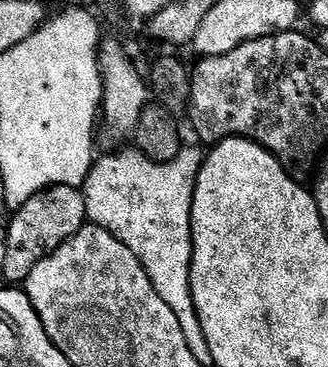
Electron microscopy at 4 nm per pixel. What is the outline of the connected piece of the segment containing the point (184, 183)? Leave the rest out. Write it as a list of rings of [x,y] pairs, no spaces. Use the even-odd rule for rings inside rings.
[[[184,146],[177,157],[168,163],[158,163],[138,149],[119,149],[114,153],[104,154],[103,159],[94,160],[87,182],[82,188],[87,202],[87,217],[94,226],[105,229],[118,237],[127,248],[134,253],[137,261],[149,273],[149,281],[153,281],[153,289],[165,301],[165,305],[179,309],[191,298],[191,206],[195,182],[199,176],[199,168],[203,166],[204,152],[198,146]]]

